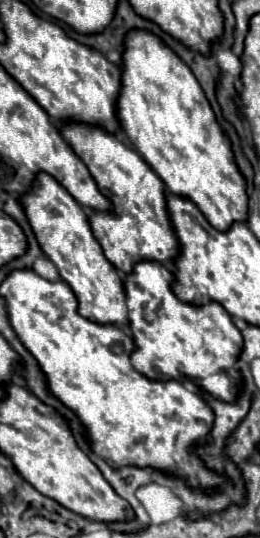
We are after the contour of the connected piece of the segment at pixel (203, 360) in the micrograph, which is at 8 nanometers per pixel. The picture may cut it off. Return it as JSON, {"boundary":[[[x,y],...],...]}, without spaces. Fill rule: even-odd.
{"boundary":[[[139,261],[123,279],[129,329],[135,341],[133,367],[149,379],[191,379],[221,401],[235,401],[241,385],[241,375],[233,369],[243,347],[239,329],[215,301],[207,305],[179,301],[171,291],[171,283],[171,271],[159,261]]]}

